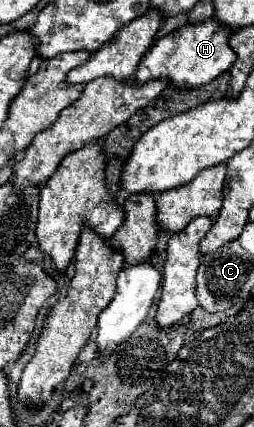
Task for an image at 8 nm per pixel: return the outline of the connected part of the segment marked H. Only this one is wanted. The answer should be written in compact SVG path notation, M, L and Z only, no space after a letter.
M208 18L196 24L184 24L182 28L178 28L178 34L166 34L152 44L136 70L136 82L144 84L154 78L170 78L176 88L194 88L214 80L236 60L236 52L228 44L230 34L230 28L216 18Z

